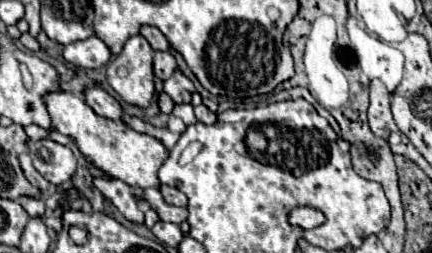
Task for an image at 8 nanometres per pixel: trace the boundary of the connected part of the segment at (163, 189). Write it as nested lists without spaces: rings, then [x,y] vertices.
[[[160,185],[160,193],[162,193],[164,201],[166,201],[166,203],[170,203],[170,205],[176,205],[176,207],[186,207],[186,205],[188,205],[188,199],[186,199],[186,195],[184,195],[182,191],[174,189],[174,187]]]

